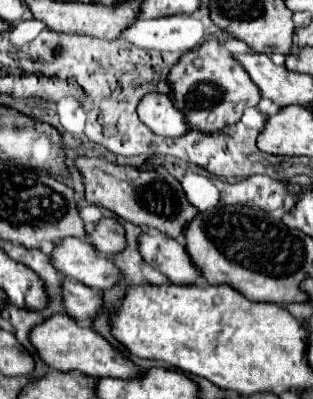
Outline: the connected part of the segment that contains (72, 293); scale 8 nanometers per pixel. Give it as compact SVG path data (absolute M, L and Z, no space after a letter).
M65 279L61 283L61 293L63 293L63 309L71 319L77 323L81 321L91 321L91 317L99 311L101 299L99 293L85 287L83 283L77 283L73 279Z

